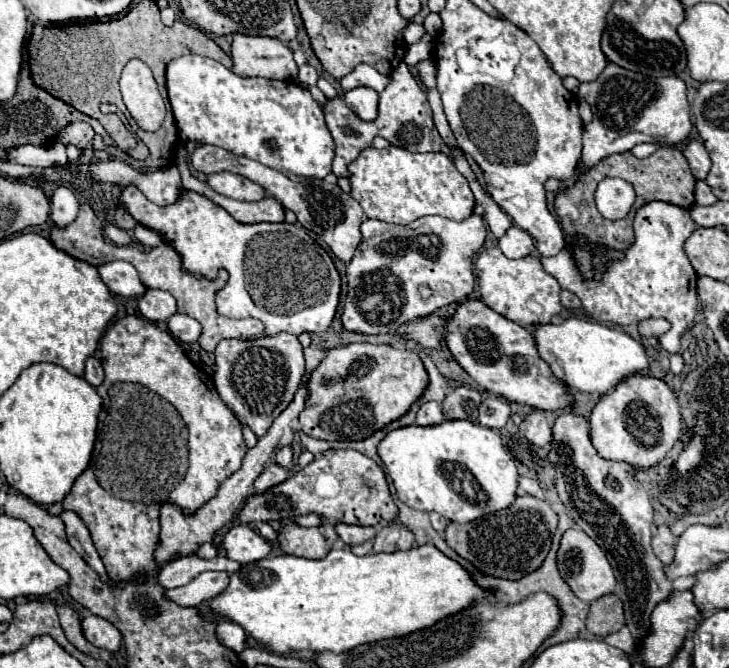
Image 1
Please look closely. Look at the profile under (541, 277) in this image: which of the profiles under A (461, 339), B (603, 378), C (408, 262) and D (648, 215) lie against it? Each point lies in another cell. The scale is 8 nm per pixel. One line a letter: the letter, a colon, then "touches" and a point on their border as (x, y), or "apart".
A: touches (504, 316)
B: touches (540, 323)
C: touches (473, 266)
D: touches (550, 274)

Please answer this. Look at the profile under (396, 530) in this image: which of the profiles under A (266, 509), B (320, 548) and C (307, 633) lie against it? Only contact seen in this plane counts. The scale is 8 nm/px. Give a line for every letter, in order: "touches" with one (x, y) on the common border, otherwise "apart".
A: touches (386, 524)
B: apart
C: touches (393, 550)

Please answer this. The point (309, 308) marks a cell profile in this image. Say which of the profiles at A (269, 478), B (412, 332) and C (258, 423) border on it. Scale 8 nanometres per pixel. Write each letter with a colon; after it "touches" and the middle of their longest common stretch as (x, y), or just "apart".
A: apart
B: apart
C: touches (281, 332)

